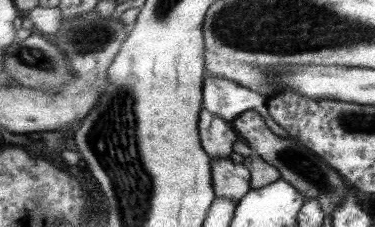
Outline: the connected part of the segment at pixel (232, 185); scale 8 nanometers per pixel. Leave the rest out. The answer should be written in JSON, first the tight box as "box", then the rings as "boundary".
{"box":[211,158,253,201],"boundary":[[[211,158],[211,165],[217,197],[239,201],[253,188],[247,166],[234,163],[231,158]]]}

